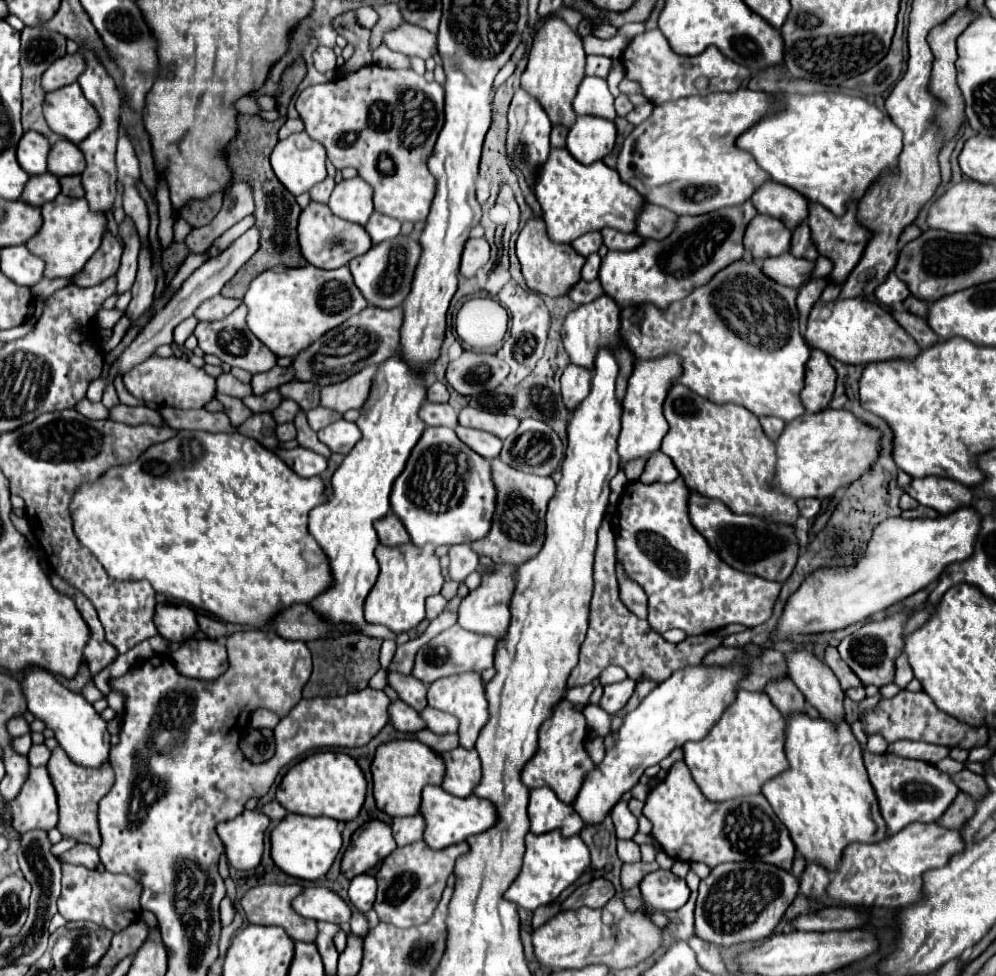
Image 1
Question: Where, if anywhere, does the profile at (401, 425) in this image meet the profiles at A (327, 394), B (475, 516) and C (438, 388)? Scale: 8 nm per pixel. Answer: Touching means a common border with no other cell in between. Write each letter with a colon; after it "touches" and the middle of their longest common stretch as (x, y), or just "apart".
A: touches (370, 388)
B: touches (403, 469)
C: touches (426, 389)

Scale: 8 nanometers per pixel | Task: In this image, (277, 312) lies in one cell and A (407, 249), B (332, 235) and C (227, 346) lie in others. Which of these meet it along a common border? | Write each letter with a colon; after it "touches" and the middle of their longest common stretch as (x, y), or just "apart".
A: touches (356, 285)
B: touches (325, 268)
C: touches (254, 333)

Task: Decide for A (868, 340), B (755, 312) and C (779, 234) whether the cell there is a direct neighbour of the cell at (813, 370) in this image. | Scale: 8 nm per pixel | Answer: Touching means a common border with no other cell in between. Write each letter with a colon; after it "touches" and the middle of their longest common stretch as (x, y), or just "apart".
A: touches (821, 350)
B: touches (803, 381)
C: apart

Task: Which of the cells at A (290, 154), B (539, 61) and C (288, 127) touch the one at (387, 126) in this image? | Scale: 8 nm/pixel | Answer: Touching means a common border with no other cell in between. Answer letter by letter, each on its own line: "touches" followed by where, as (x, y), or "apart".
A: touches (316, 140)
B: apart
C: touches (302, 122)

